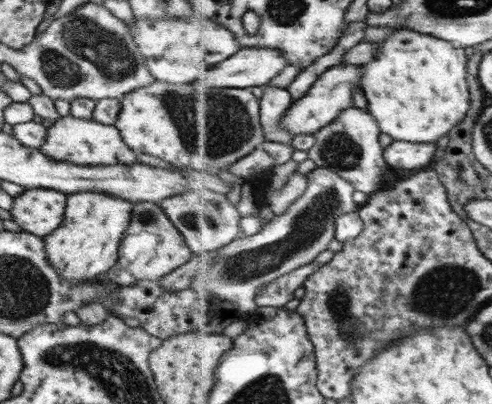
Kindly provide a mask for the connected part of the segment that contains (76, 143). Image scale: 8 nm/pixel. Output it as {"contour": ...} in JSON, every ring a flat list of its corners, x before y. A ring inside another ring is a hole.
{"contour":[[70,115,52,123,47,129,45,143,39,149,50,159,80,166,130,166,137,163,135,151,122,141,120,131,115,126,102,125,94,119,77,119]]}

